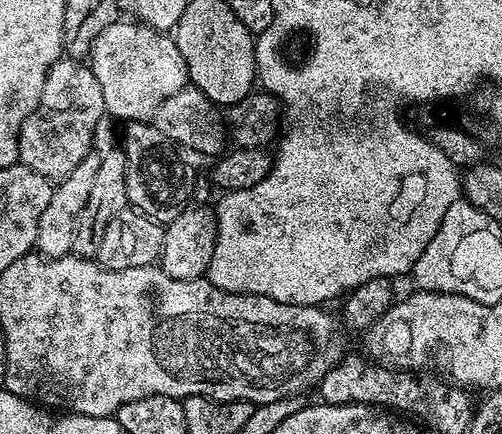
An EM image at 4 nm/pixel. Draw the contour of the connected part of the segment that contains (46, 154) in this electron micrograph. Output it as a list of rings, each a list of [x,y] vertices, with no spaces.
[[[63,56],[47,71],[40,103],[20,131],[18,136],[19,162],[32,171],[36,171],[36,175],[44,175],[52,183],[63,181],[80,164],[80,159],[84,159],[84,155],[92,152],[93,145],[90,144],[94,141],[94,132],[97,131],[102,117],[106,116],[103,92],[100,91],[100,85],[90,70],[89,64],[73,57]]]

